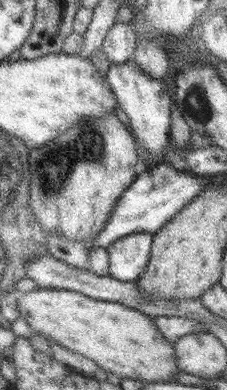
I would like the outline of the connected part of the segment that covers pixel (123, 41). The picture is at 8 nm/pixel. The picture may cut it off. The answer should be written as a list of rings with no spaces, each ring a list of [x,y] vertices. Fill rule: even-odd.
[[[131,22],[116,23],[106,36],[103,52],[113,64],[126,64],[136,58],[138,46],[137,31]]]

